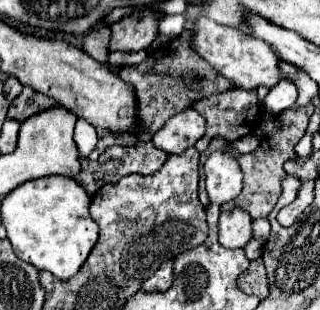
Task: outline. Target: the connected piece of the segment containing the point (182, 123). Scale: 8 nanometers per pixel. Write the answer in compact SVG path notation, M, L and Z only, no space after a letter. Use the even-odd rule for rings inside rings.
M184 109L178 115L174 115L174 119L168 119L166 127L162 127L158 135L154 135L152 143L162 151L182 153L188 147L194 147L194 143L202 139L204 131L204 117L194 109Z

